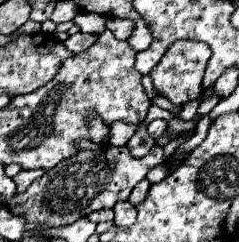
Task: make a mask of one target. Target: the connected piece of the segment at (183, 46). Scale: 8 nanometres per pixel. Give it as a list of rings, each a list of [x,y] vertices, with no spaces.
[[[176,41],[168,47],[168,51],[164,53],[164,57],[160,59],[160,63],[150,71],[152,83],[154,83],[154,91],[156,95],[166,97],[170,103],[174,105],[184,105],[188,101],[194,99],[202,99],[202,77],[206,71],[206,63],[210,59],[210,47],[206,43],[200,41]]]

